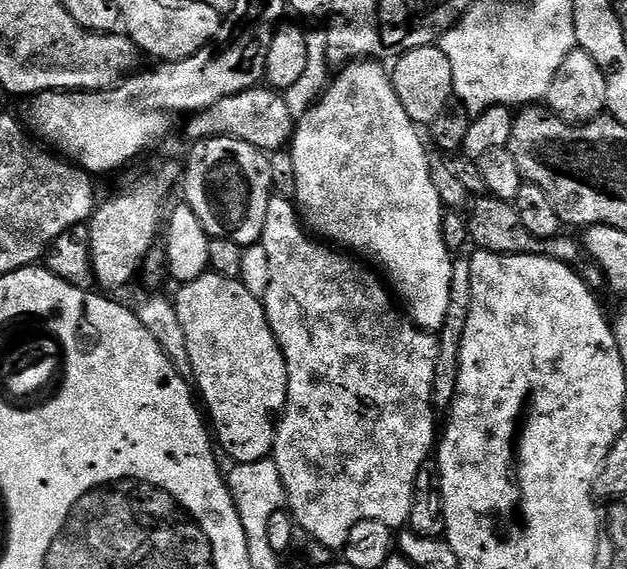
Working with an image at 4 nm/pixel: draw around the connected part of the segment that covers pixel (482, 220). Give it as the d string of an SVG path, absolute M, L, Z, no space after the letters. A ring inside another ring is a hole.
M486 195L478 197L470 205L469 211L466 213L467 218L467 234L472 245L480 252L492 252L493 254L513 254L514 256L548 256L562 264L568 264L570 268L578 269L579 263L585 260L585 249L578 239L575 240L568 234L560 234L554 236L551 240L539 240L533 234L529 234L529 230L525 230L525 222L521 222L521 214L515 209L514 203L510 200L499 200L496 196Z

